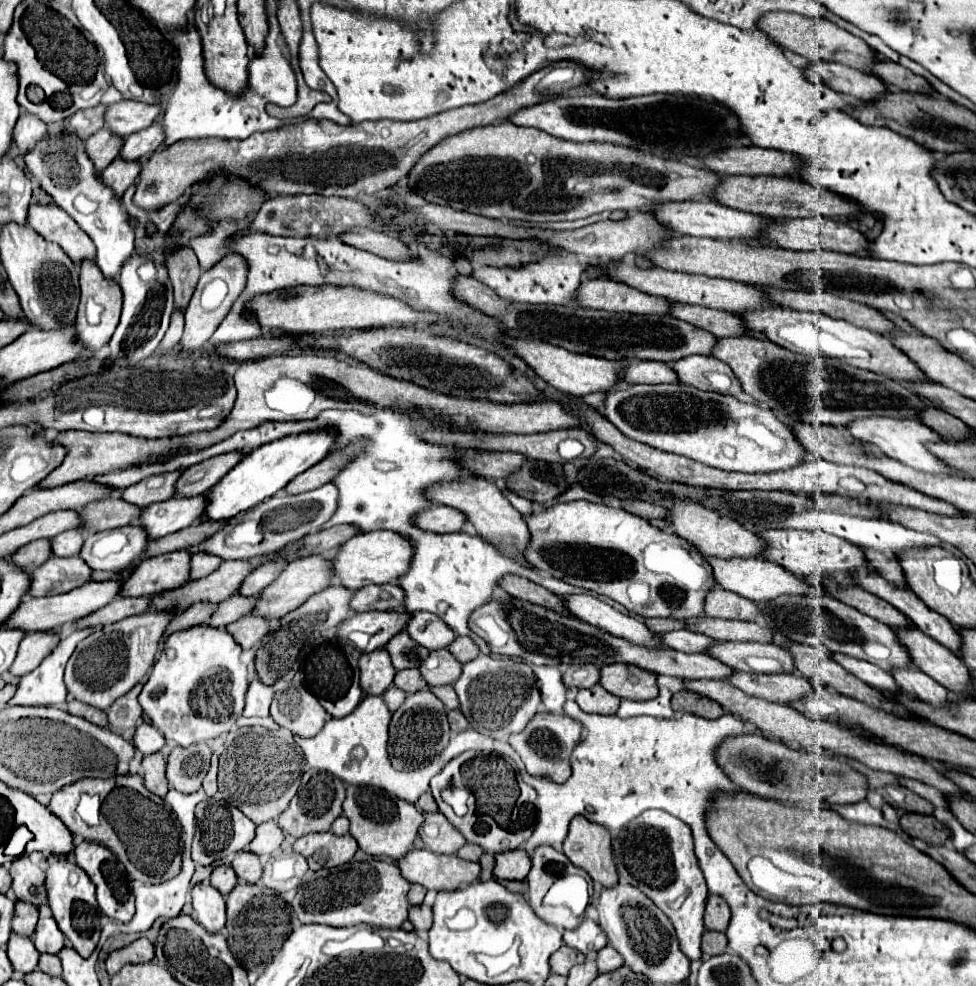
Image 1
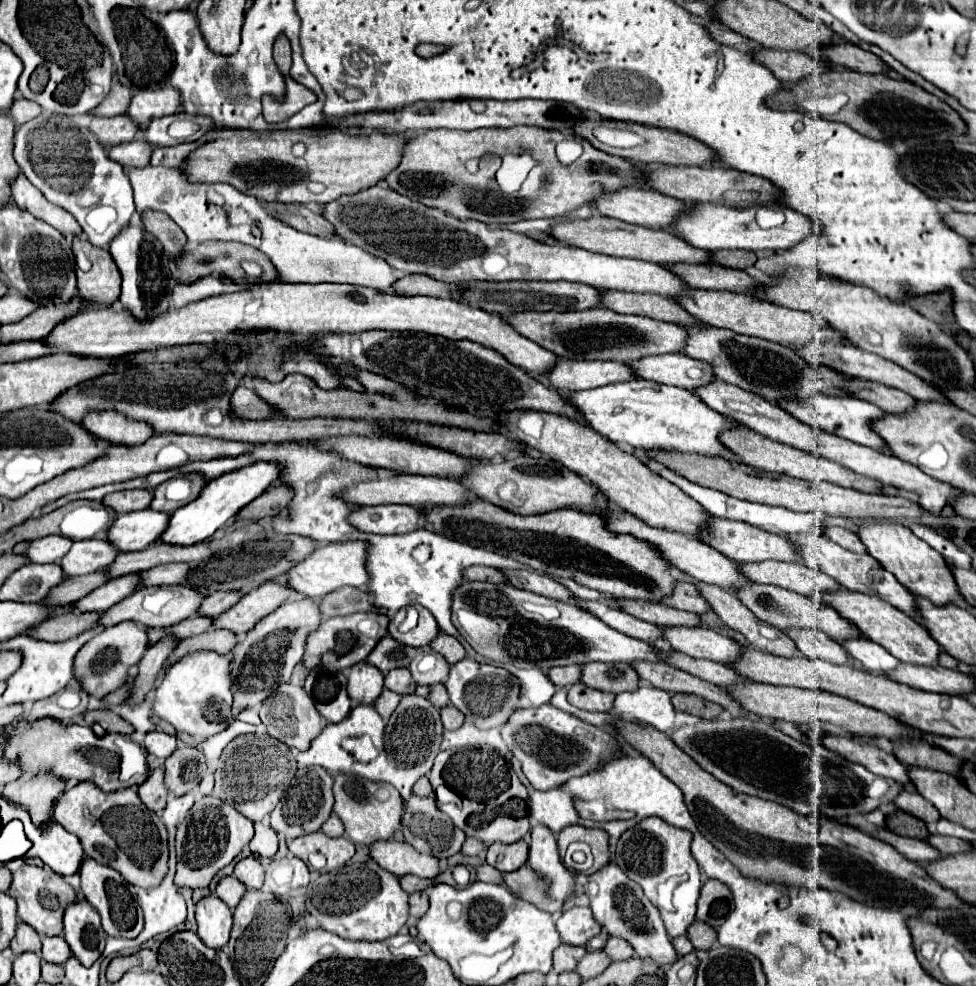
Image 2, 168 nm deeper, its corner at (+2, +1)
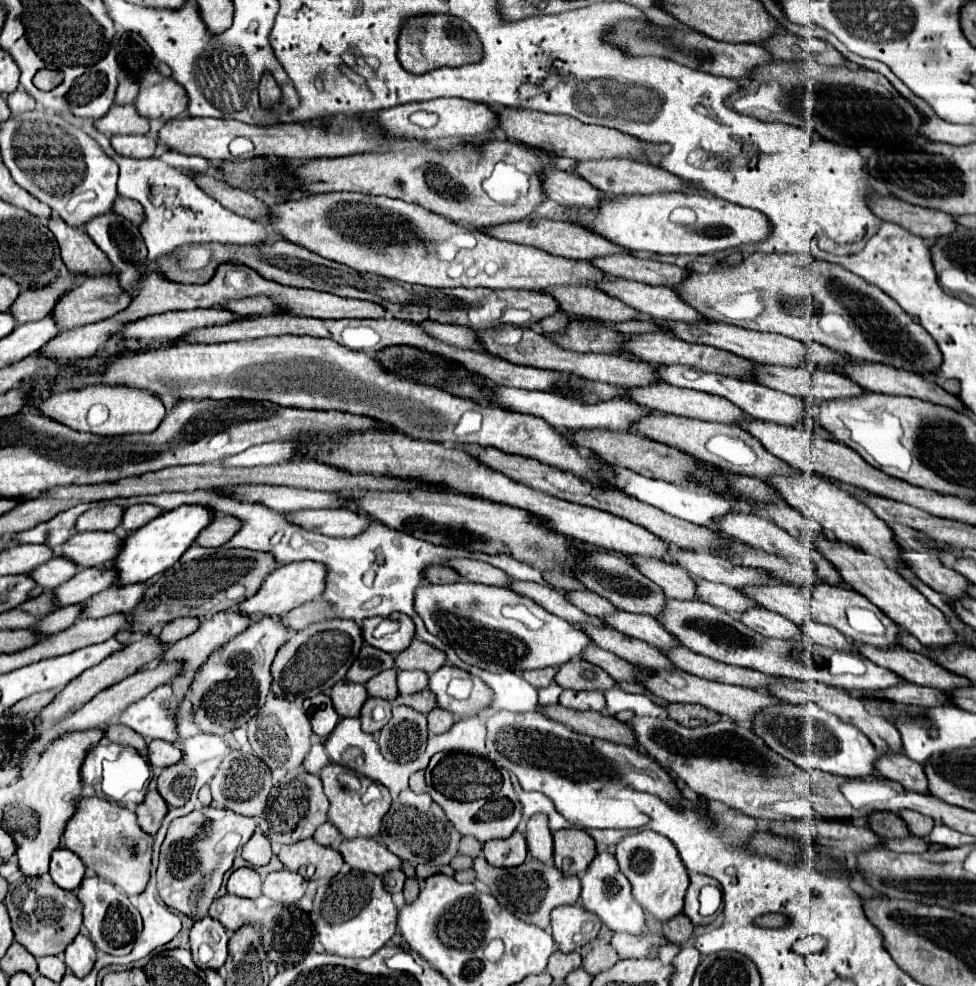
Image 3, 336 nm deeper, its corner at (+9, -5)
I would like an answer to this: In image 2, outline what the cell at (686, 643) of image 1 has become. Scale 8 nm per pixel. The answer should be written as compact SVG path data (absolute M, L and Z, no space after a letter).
M584 600L584 608L592 614L596 614L600 620L604 620L610 628L616 628L618 632L624 632L626 636L632 636L632 638L638 638L638 640L644 640L644 642L650 642L650 644L664 640L664 630L660 626L638 620L638 618L626 614L626 612L612 610L604 602Z

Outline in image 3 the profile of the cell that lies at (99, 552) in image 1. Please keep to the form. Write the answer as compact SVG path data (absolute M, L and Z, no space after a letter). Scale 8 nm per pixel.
M53 556L45 564L37 566L33 572L29 572L29 576L43 590L53 590L53 586L59 586L61 582L67 582L69 578L73 578L75 572L77 572L77 566L73 566L73 562L69 562L61 556Z

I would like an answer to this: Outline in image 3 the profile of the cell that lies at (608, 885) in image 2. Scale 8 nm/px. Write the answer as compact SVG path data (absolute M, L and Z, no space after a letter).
M597 852L593 862L589 864L587 872L581 876L581 902L583 906L597 914L605 926L609 926L615 932L629 932L629 934L641 934L645 932L645 916L643 908L631 894L629 880L621 874L617 860L611 852Z

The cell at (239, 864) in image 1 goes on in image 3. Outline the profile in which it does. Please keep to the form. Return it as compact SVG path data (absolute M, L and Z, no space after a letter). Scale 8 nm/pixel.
M239 868L229 876L227 892L241 898L259 898L261 896L261 878L251 868Z

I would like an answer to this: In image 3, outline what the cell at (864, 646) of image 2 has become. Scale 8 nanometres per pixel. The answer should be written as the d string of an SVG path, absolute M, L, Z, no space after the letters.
M803 622L801 626L803 636L807 636L813 642L821 642L823 646L829 646L833 650L845 650L845 652L853 652L857 654L857 650L853 650L853 642L849 642L837 628L831 628L827 624L819 624L819 622Z

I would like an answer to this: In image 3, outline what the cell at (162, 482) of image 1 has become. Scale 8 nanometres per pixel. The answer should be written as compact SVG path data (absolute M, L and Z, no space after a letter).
M105 506L105 508L91 508L85 514L81 514L75 522L77 532L87 532L87 530L115 530L121 524L121 514L123 508L119 506Z

